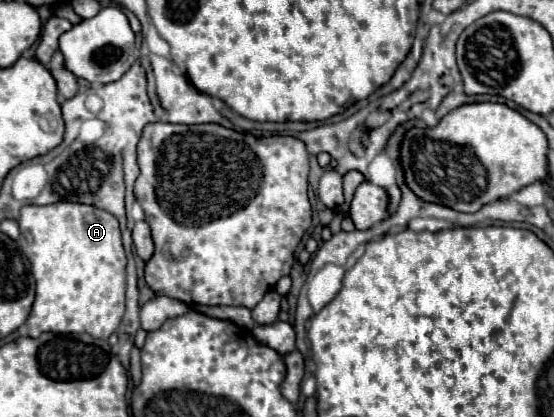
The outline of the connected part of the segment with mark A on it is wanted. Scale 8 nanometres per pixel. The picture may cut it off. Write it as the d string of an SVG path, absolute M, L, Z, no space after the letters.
M61 201L61 203L55 203L55 205L25 205L21 209L21 217L19 217L19 229L21 229L21 237L19 237L19 247L21 251L27 255L29 263L31 263L31 273L35 277L35 303L33 303L33 309L31 309L31 315L27 317L27 327L29 327L29 337L39 337L41 333L45 331L51 331L51 333L89 333L97 339L107 339L121 323L121 317L125 313L125 265L127 265L127 259L125 259L125 249L121 245L121 233L119 233L119 223L117 219L107 213L107 211L101 211L93 205L83 205L83 203L67 203L67 201Z

